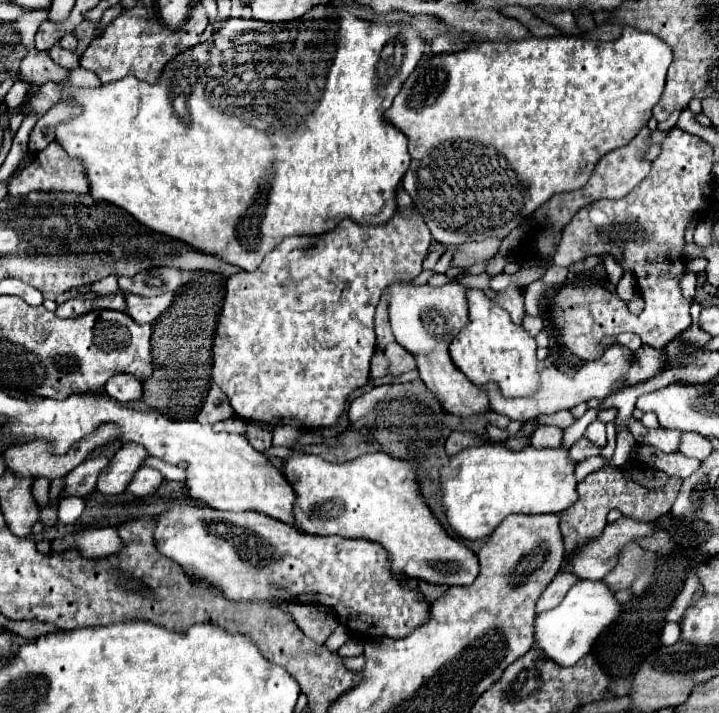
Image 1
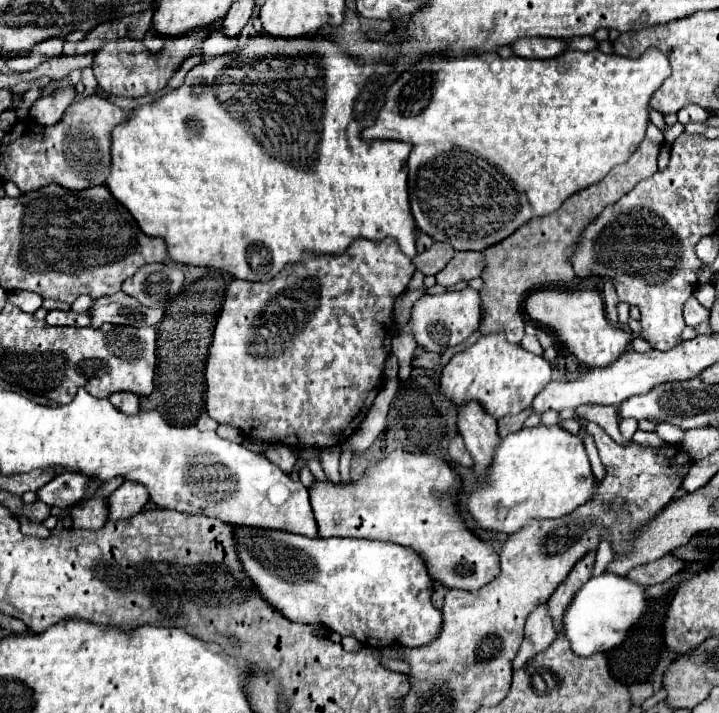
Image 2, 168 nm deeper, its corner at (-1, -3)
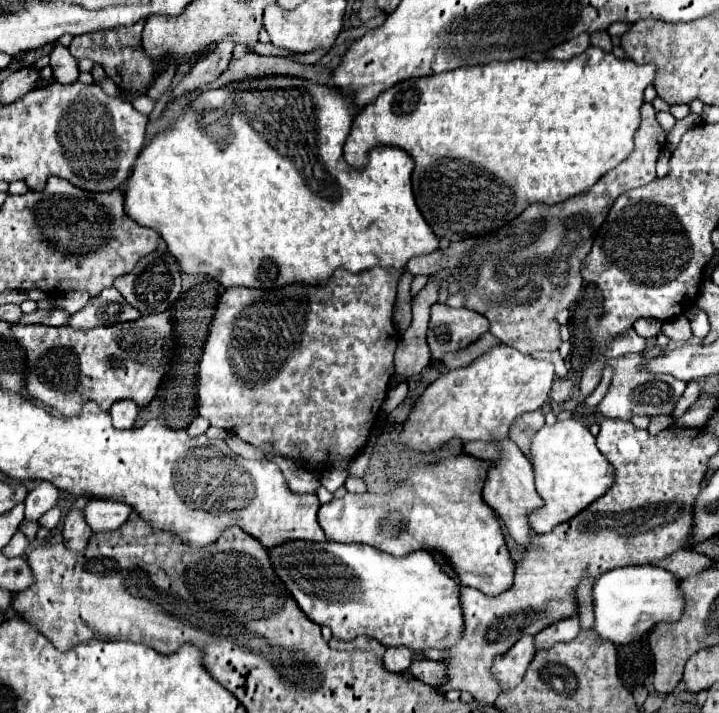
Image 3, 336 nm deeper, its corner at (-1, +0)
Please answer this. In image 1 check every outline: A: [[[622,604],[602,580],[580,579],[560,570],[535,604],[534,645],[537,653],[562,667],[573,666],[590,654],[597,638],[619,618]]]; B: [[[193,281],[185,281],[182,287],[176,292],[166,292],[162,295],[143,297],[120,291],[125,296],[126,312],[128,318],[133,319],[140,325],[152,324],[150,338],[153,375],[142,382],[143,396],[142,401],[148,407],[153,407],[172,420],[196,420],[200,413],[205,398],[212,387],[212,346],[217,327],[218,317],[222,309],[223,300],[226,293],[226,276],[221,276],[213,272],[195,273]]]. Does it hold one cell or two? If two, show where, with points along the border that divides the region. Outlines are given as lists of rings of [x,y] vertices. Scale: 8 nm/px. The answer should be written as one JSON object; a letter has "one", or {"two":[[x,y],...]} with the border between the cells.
{"A":{"two":[[580,579],[568,589],[554,607],[536,615]]},"B":{"two":[[174,292],[170,304],[151,323]]}}

